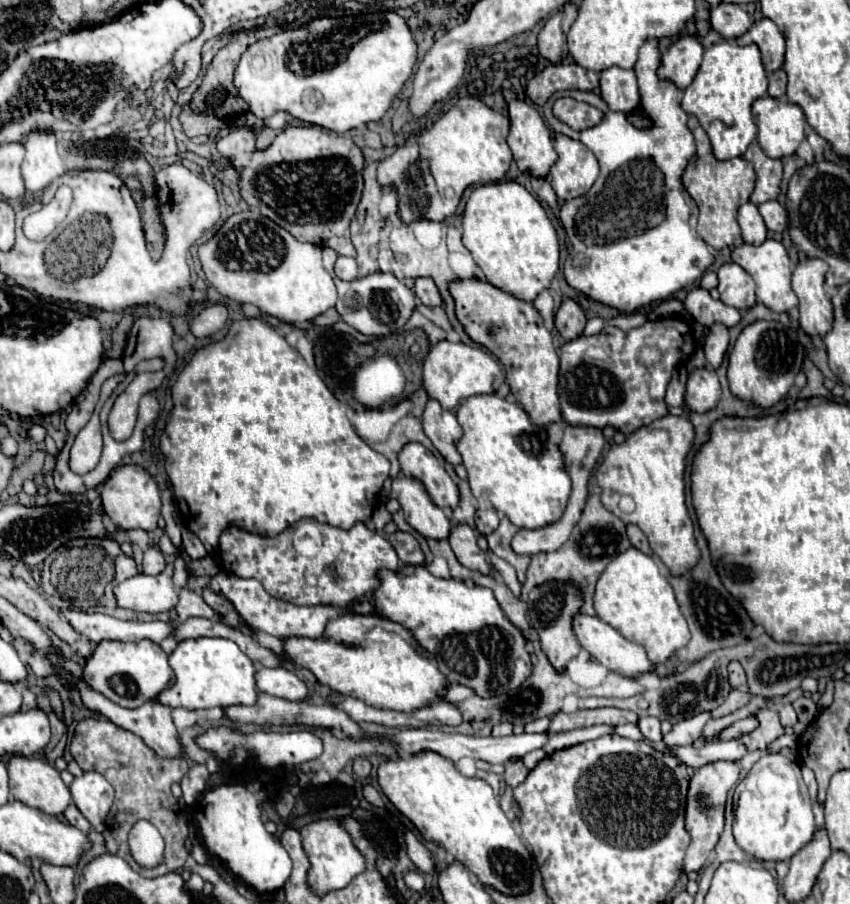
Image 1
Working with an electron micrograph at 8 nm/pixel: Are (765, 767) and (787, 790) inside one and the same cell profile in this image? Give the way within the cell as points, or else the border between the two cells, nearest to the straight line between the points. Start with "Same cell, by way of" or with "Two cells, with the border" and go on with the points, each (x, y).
Same cell, by way of (774, 780)

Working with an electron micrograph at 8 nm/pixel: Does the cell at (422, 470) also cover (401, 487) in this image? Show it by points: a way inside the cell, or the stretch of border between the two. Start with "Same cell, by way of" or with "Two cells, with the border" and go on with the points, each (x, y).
Two cells, with the border (401, 475), (418, 480), (432, 499), (432, 502), (444, 510)

